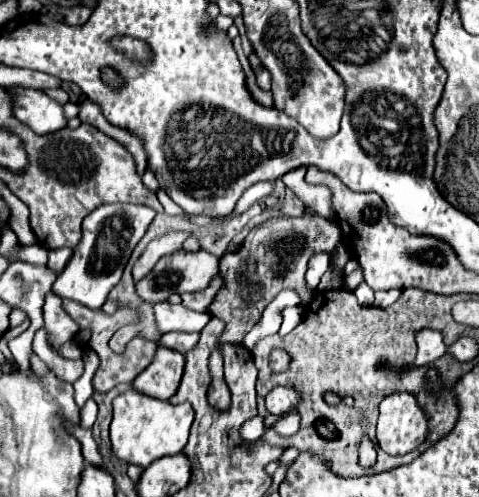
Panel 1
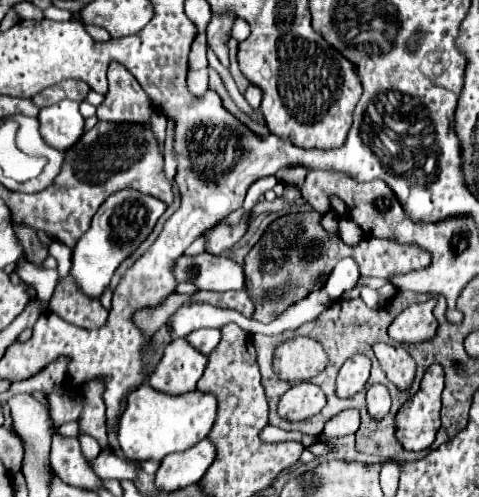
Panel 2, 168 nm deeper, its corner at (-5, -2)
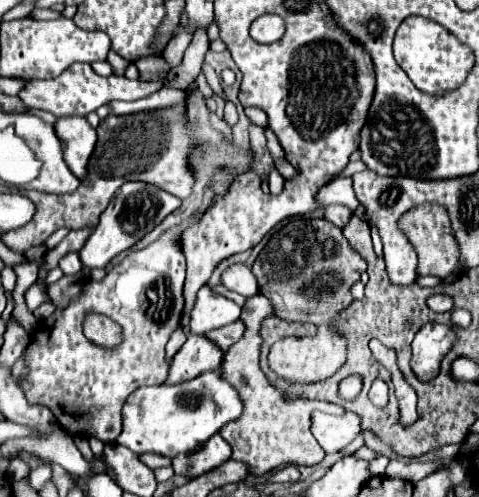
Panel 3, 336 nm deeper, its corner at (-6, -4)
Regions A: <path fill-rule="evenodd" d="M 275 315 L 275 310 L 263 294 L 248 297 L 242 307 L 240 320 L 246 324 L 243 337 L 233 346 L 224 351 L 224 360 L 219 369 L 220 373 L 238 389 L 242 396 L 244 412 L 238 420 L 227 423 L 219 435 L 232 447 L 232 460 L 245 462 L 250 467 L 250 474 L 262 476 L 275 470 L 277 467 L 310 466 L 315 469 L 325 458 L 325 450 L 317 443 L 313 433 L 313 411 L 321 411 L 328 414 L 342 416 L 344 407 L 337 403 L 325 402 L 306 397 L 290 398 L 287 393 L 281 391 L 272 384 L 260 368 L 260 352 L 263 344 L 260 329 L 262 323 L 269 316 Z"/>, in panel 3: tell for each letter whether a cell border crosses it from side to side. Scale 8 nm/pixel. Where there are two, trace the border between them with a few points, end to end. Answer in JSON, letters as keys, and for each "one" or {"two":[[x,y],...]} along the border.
{"A":"one"}

